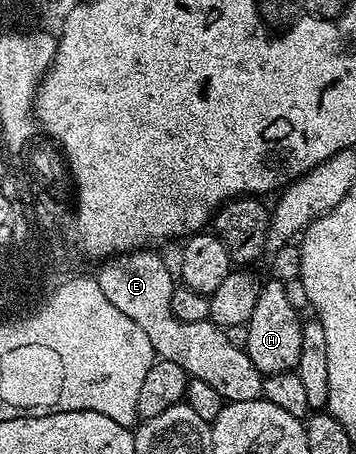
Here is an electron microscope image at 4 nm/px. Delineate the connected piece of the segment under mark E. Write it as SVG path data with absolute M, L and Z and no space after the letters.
M145 248L115 255L99 264L102 266L96 272L96 280L108 303L124 311L132 323L142 328L144 335L148 335L148 343L152 343L155 354L161 360L176 363L190 379L209 383L215 391L220 391L223 402L259 400L264 375L256 363L252 363L243 346L230 342L223 326L211 320L184 323L174 317L172 295L176 277L171 266L169 269L154 253L157 252Z

